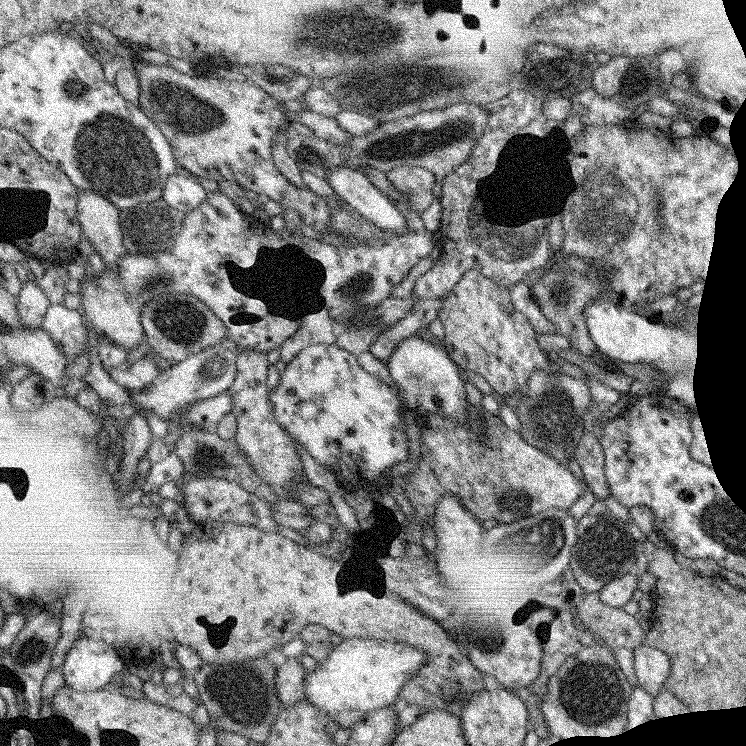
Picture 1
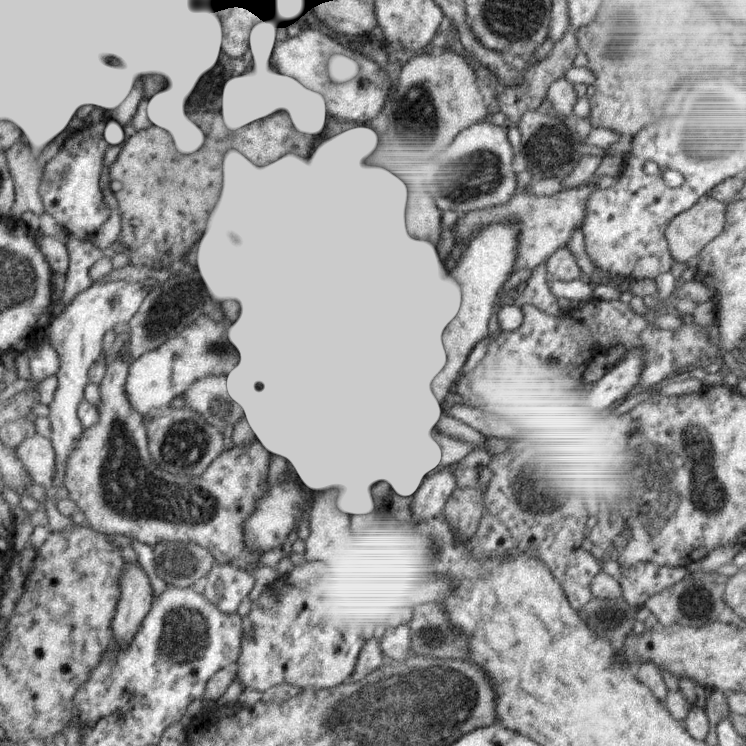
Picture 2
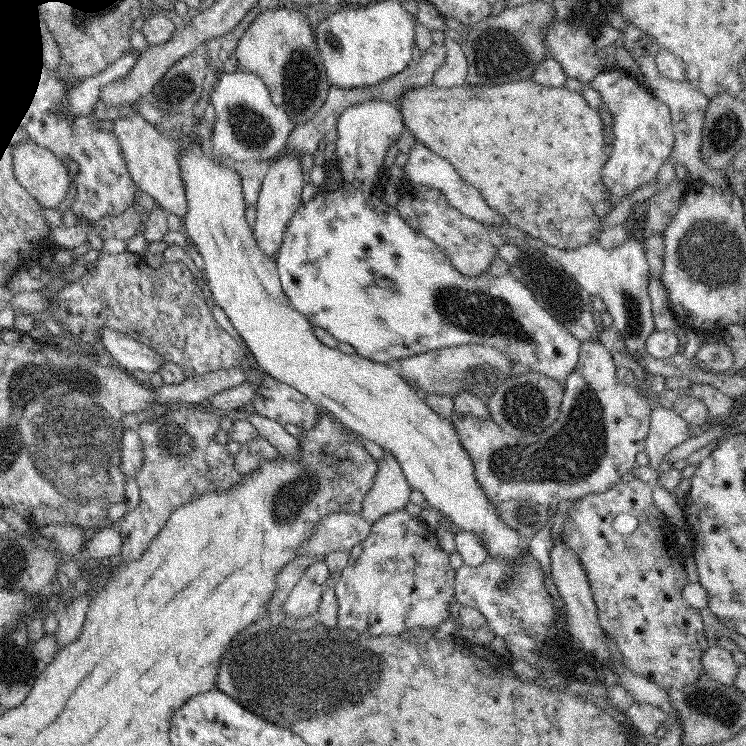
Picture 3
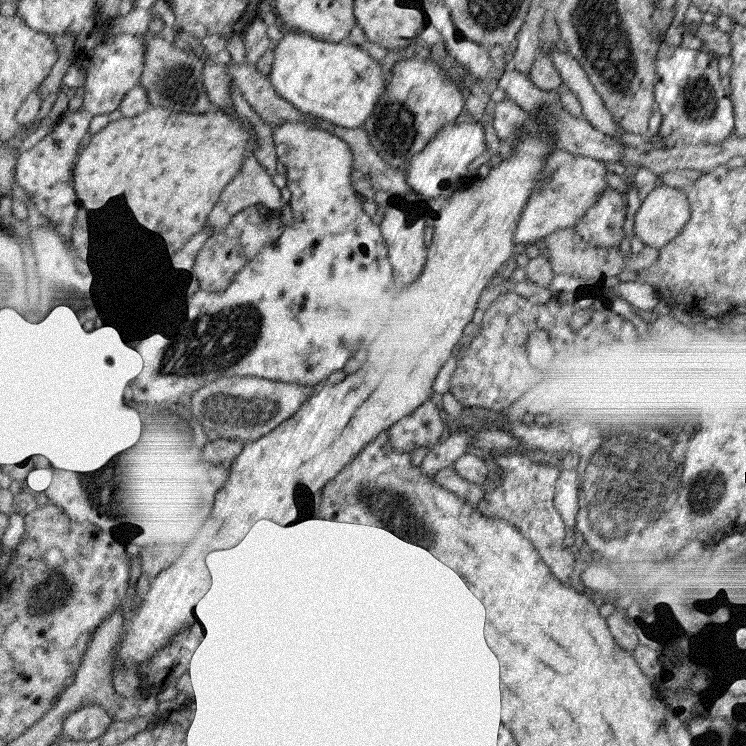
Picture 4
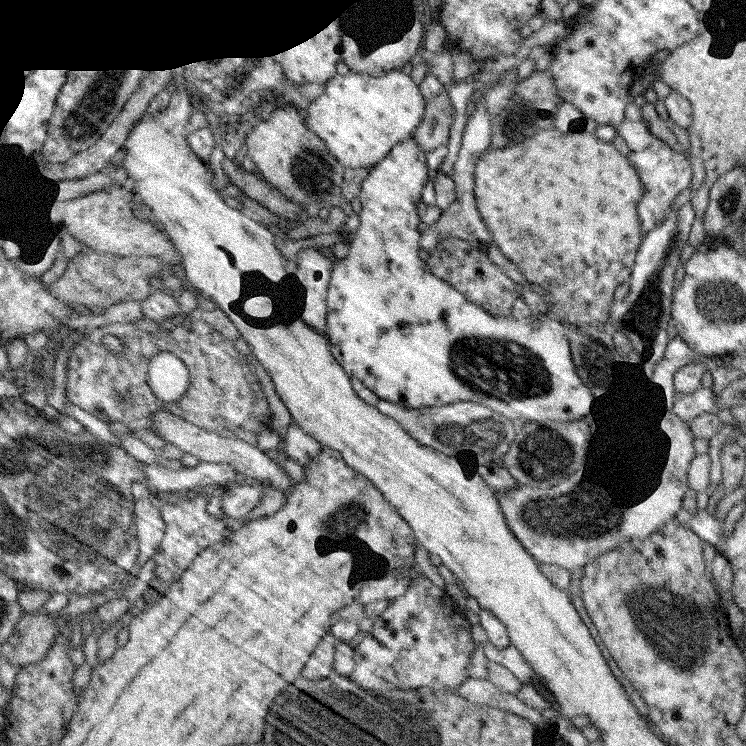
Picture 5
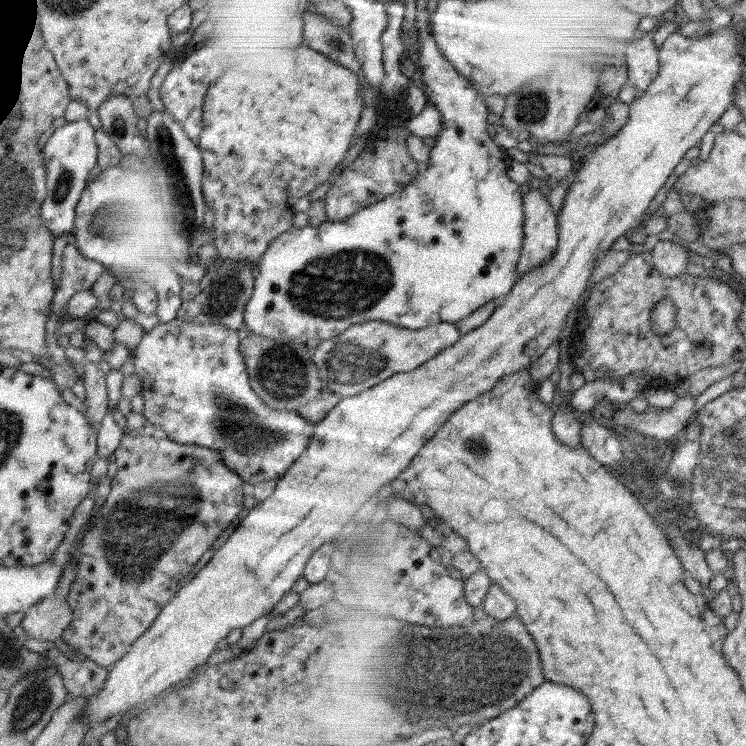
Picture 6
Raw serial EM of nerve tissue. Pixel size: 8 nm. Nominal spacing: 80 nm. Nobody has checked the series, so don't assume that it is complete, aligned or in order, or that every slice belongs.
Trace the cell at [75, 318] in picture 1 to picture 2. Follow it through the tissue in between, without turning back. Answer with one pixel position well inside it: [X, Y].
[78, 336]

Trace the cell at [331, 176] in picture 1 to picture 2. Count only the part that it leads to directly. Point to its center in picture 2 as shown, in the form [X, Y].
[429, 501]

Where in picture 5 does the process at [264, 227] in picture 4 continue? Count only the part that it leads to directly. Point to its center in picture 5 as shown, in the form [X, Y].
[466, 268]

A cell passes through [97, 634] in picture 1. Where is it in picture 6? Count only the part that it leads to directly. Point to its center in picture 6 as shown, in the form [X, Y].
[185, 90]

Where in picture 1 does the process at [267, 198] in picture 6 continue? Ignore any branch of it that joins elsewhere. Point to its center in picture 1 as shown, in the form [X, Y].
[236, 593]

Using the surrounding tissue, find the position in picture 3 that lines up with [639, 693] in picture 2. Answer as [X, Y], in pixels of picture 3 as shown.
[77, 657]

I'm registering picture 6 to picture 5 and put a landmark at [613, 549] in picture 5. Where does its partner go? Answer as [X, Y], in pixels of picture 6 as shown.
[209, 461]

